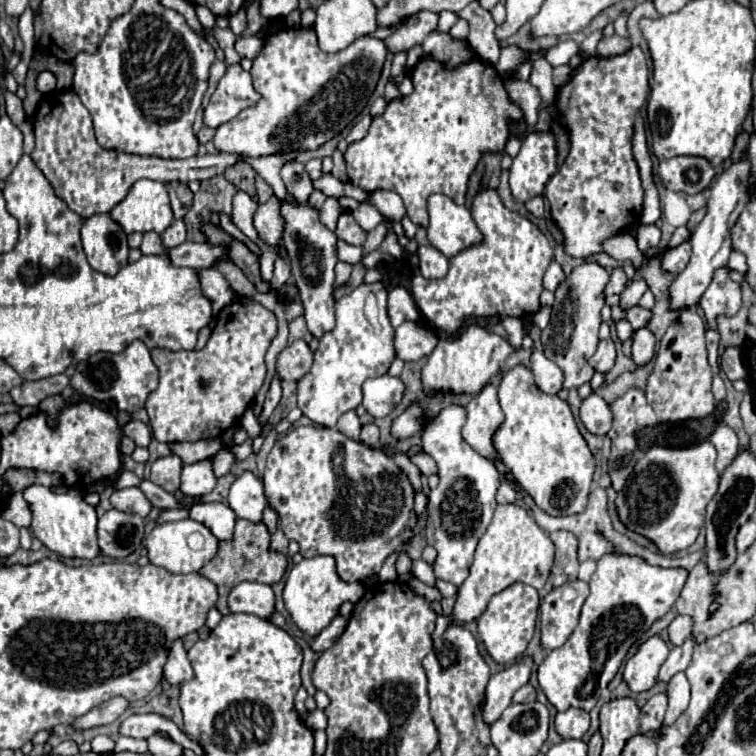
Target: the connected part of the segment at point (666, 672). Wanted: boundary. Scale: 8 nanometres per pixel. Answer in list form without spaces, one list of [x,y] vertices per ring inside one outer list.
[[[690,636],[682,646],[674,646],[666,658],[666,662],[662,664],[660,672],[658,672],[658,682],[670,682],[670,678],[680,672],[686,670],[690,660],[692,660],[692,648],[694,648],[694,638]]]

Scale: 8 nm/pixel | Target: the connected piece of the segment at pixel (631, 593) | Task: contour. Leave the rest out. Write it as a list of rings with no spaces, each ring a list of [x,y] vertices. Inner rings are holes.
[[[608,552],[604,558],[598,560],[598,568],[592,574],[590,580],[590,596],[586,598],[582,606],[582,616],[572,632],[572,636],[562,644],[560,648],[552,650],[546,660],[538,666],[538,682],[550,704],[556,706],[556,710],[568,710],[568,708],[582,708],[582,710],[592,710],[600,698],[600,692],[610,684],[610,680],[616,676],[620,666],[626,660],[626,654],[630,646],[634,646],[640,636],[656,622],[660,620],[668,610],[674,608],[676,598],[680,596],[680,590],[684,588],[684,582],[688,578],[688,570],[684,568],[660,568],[648,564],[640,556],[628,556],[622,552]],[[586,682],[586,698],[582,696],[582,686]]]

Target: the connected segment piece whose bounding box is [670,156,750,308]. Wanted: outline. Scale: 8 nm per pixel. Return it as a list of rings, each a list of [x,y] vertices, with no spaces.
[[[744,156],[742,160],[738,160],[736,164],[728,166],[712,184],[710,188],[710,198],[708,198],[708,206],[706,206],[706,216],[702,218],[702,222],[698,224],[696,232],[690,238],[692,244],[692,258],[686,266],[684,272],[678,274],[678,278],[672,282],[670,286],[670,302],[674,308],[682,308],[682,306],[692,306],[700,300],[700,296],[704,294],[704,290],[710,286],[712,282],[712,274],[718,268],[728,268],[728,256],[732,252],[732,238],[730,238],[730,230],[736,224],[740,212],[744,210],[746,202],[748,202],[748,172],[750,172],[750,160]]]

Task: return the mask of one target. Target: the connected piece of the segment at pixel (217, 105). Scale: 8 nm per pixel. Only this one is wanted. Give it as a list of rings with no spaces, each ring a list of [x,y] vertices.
[[[232,64],[228,66],[226,74],[210,96],[208,106],[204,108],[204,124],[218,128],[220,124],[230,122],[240,110],[254,106],[258,100],[260,94],[252,86],[250,72],[242,70],[240,64]]]

